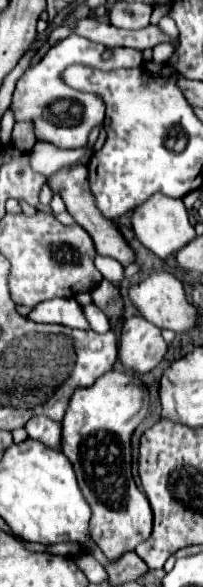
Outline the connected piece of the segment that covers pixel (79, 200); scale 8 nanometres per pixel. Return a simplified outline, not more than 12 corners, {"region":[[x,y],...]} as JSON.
{"region":[[85,166],[63,168],[49,186],[101,256],[123,266],[135,252],[117,224],[99,214]]}

